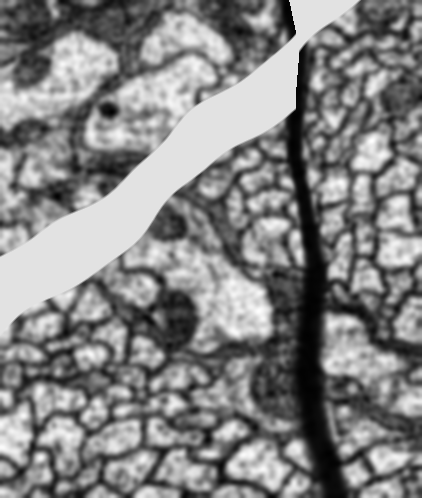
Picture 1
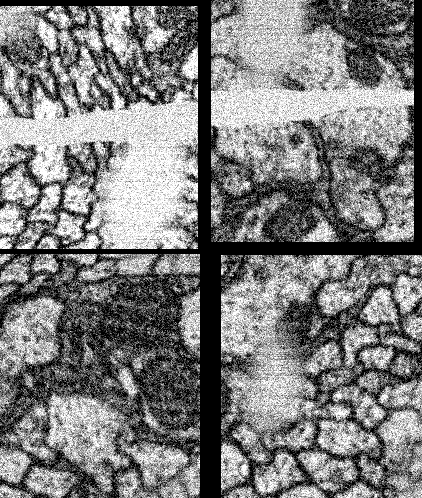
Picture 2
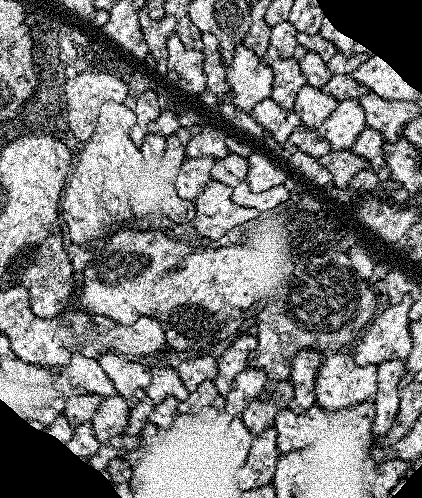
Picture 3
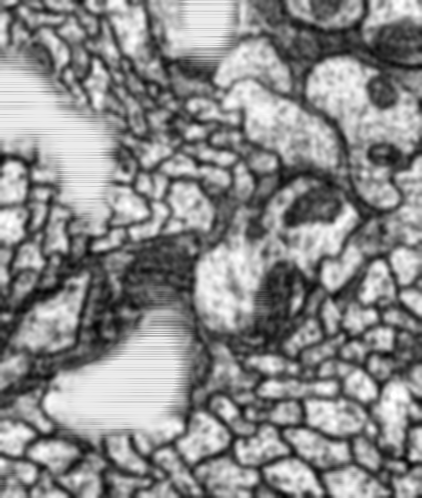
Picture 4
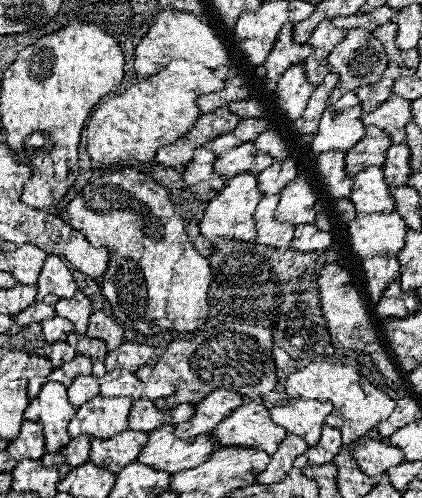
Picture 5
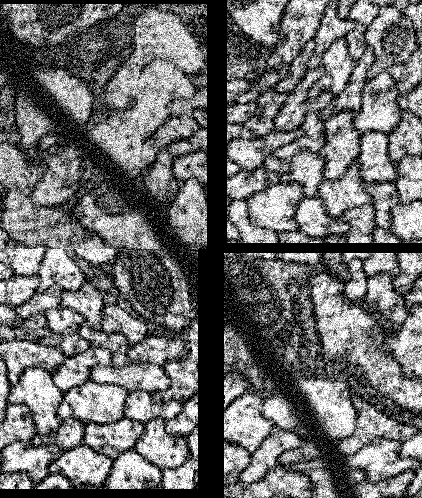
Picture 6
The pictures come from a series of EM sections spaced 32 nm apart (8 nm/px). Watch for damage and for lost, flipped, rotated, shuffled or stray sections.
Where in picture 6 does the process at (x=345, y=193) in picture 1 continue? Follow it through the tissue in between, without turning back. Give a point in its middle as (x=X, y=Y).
(x=343, y=142)

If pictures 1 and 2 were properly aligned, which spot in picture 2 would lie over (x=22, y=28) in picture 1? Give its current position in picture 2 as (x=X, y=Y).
(x=373, y=25)

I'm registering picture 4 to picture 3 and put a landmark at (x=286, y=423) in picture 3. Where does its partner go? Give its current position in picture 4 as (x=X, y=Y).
(x=268, y=435)

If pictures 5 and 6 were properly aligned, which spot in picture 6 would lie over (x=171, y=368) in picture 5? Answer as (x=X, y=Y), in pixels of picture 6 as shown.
(x=230, y=344)

